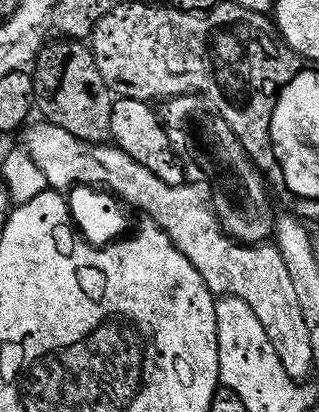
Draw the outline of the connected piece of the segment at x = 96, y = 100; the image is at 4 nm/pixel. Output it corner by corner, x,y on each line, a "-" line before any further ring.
59,39
41,48
32,66
35,109
47,123
62,126
67,133
88,143
105,143
109,138
113,93
94,62
91,47
79,39

